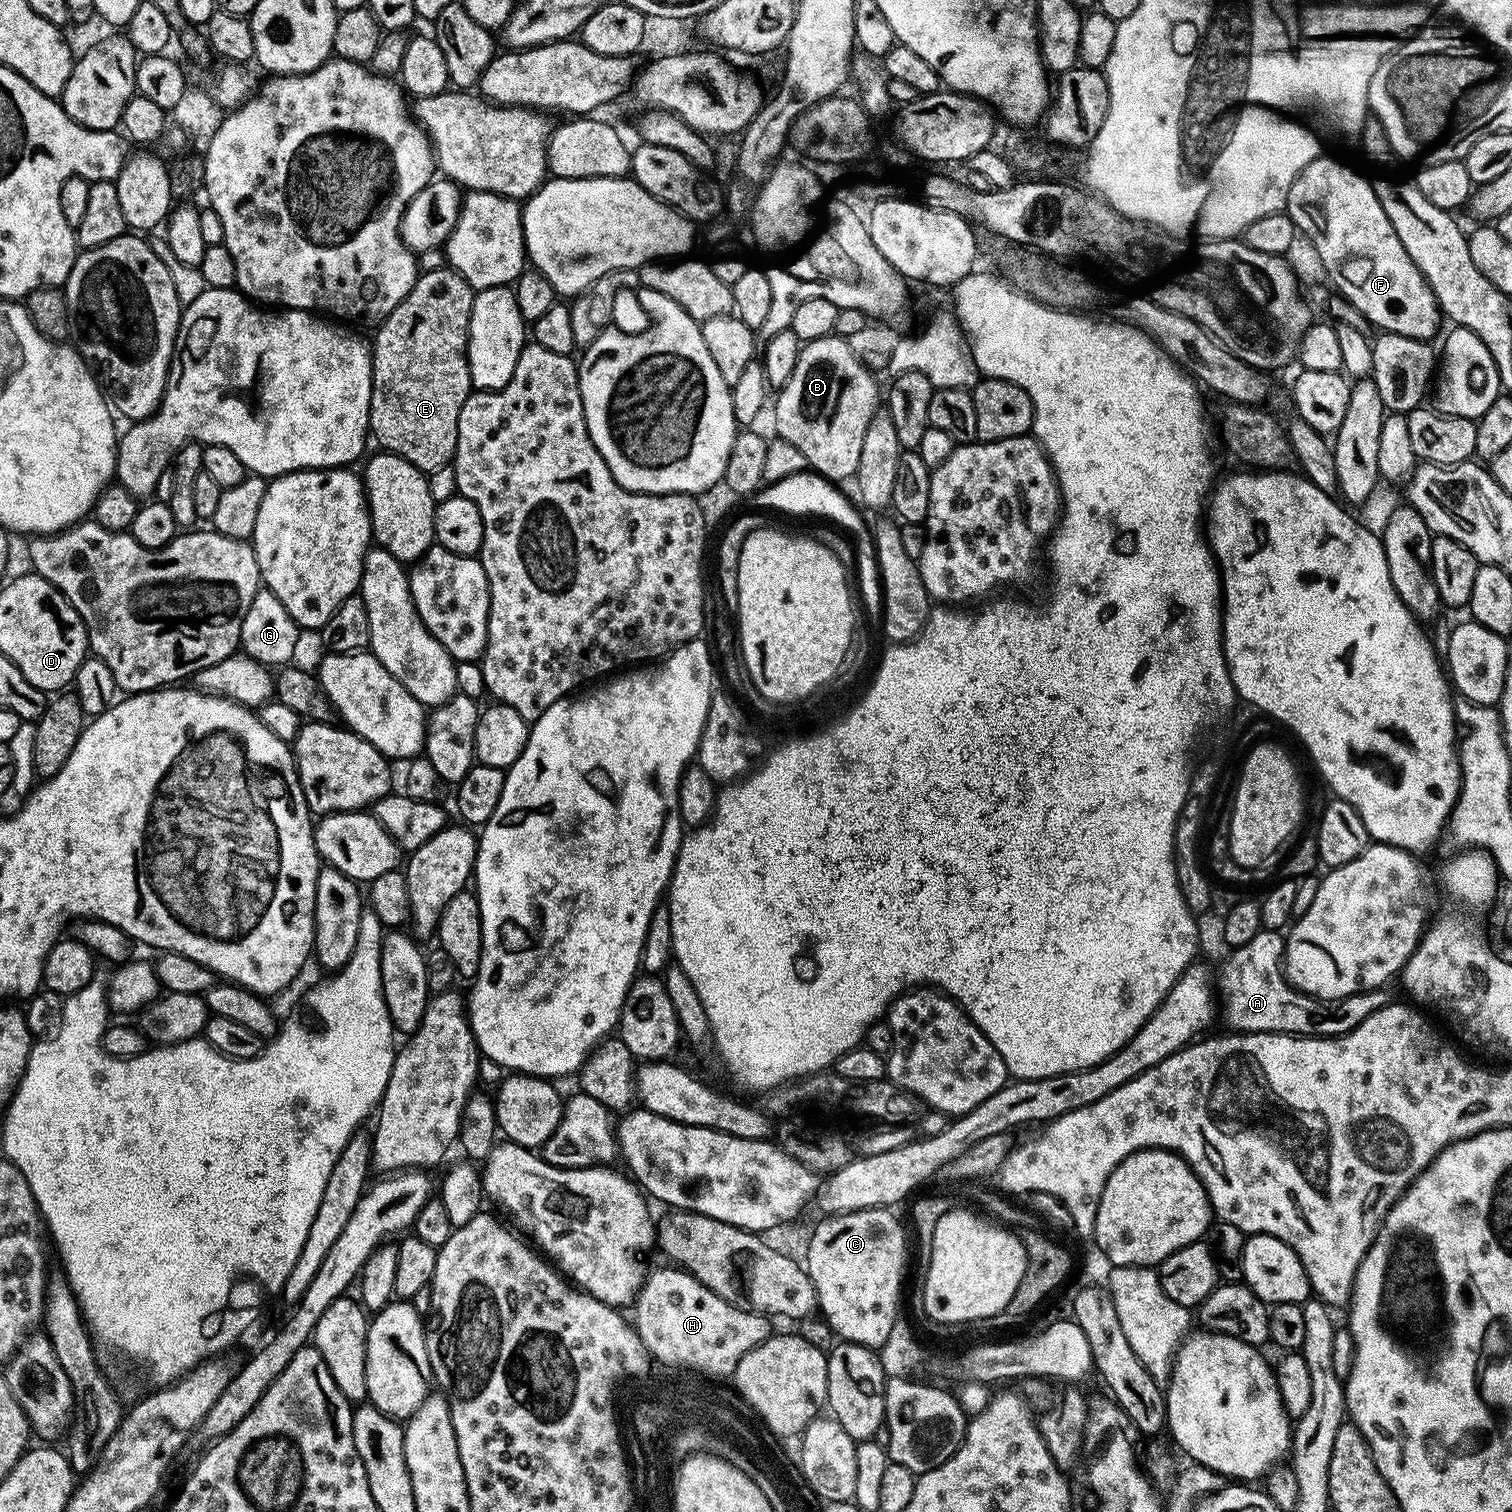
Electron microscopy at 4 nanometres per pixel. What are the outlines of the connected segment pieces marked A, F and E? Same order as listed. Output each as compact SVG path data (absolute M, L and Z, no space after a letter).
M1261 930L1246 942L1246 946L1231 949L1228 961L1224 964L1220 976L1218 972L1218 992L1222 997L1222 1020L1229 1024L1233 1033L1237 1032L1287 1032L1297 1036L1342 1036L1352 1031L1353 1022L1364 1019L1365 1009L1369 1007L1367 995L1357 994L1346 997L1339 1006L1318 1000L1314 996L1296 991L1282 971L1285 937L1276 930Z
M1331 154L1320 156L1296 175L1290 186L1287 214L1296 224L1297 233L1312 243L1325 274L1332 279L1331 287L1357 307L1371 325L1384 332L1431 341L1442 321L1440 303L1418 266L1414 266L1410 254L1406 254L1402 242L1398 242L1398 234L1394 234L1386 210L1382 210L1382 202L1378 202L1378 194L1374 194L1371 179L1361 172L1355 172L1350 165L1335 160Z
M447 266L432 268L425 276L424 273L417 275L416 284L410 290L410 294L406 294L406 298L402 298L402 302L398 302L395 310L375 329L375 332L377 331L376 345L373 343L370 348L372 353L372 397L370 398L368 422L371 435L374 440L376 436L381 449L406 458L406 462L410 462L425 474L438 470L455 457L456 439L458 438L458 414L462 414L462 406L466 402L466 398L472 395L474 391L470 378L470 366L468 365L468 327L470 326L473 295L474 290L471 286L451 268Z

